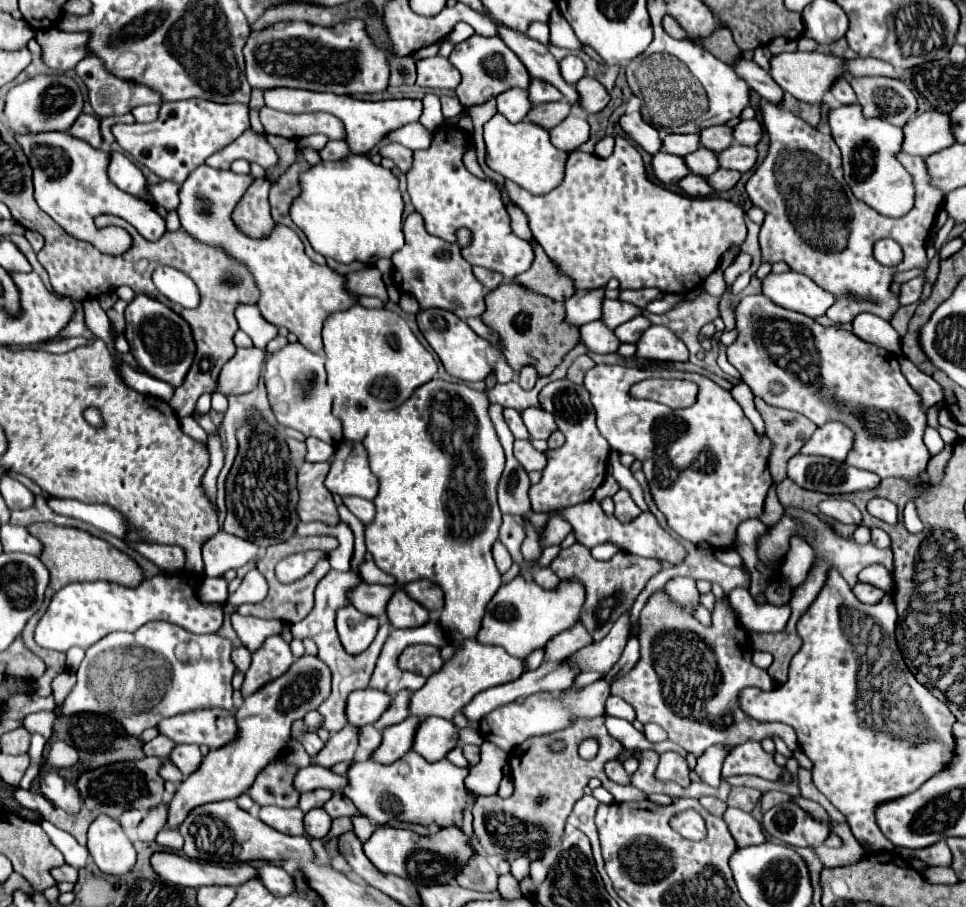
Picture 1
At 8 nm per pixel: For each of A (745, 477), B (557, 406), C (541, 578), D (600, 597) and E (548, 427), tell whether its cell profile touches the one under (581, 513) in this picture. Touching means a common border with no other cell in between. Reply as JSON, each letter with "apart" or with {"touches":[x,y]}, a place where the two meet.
{"A":{"touches":[675,535]},"B":{"touches":[568,508]},"C":"apart","D":{"touches":[643,556]},"E":"apart"}

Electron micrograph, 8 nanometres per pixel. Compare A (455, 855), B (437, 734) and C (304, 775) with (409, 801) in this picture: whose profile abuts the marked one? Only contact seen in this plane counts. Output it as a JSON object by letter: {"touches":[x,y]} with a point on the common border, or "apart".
{"A":{"touches":[445,826]},"B":{"touches":[425,758]},"C":{"touches":[347,783]}}

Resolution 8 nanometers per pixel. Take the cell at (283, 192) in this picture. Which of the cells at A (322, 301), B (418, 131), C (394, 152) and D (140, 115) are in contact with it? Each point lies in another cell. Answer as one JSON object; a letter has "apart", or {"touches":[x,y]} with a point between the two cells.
{"A":{"touches":[285,225]},"B":"apart","C":"apart","D":"apart"}

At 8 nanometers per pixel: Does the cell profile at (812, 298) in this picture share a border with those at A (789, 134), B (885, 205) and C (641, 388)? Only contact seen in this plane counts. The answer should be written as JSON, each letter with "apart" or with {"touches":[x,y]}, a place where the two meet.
{"A":{"touches":[814,282]},"B":"apart","C":"apart"}

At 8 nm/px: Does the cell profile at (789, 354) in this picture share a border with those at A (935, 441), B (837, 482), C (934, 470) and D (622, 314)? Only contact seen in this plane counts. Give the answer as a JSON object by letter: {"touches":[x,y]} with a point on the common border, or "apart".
{"A":{"touches":[925,443]},"B":{"touches":[862,469]},"C":{"touches":[926,467]},"D":"apart"}

